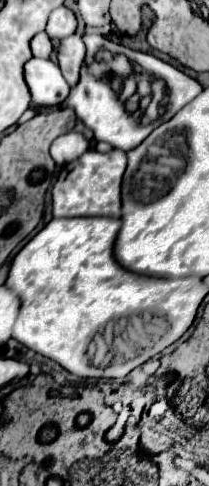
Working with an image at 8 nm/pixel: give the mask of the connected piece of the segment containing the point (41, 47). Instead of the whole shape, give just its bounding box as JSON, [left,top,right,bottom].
[30,32,52,58]

